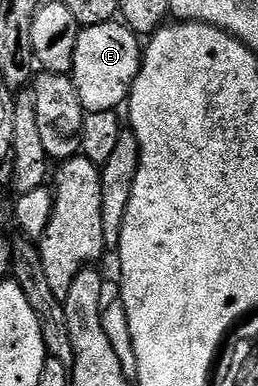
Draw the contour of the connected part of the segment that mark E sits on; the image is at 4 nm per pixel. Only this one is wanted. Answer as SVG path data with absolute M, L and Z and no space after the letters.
M120 20L84 26L77 34L73 56L73 89L86 113L117 111L128 102L129 92L141 70L143 45L136 33Z

